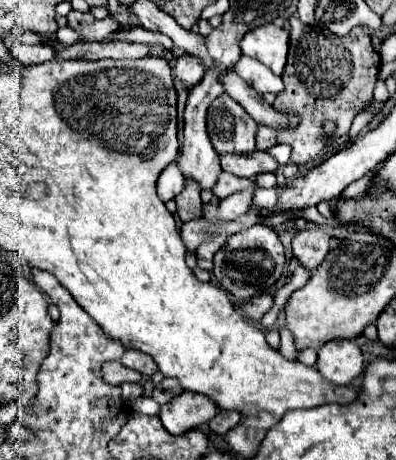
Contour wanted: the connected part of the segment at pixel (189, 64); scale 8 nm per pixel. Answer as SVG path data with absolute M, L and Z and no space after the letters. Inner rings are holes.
M181 55L175 63L175 77L185 83L187 87L193 87L201 81L201 77L205 75L205 65L201 63L201 59L197 59L195 55Z

